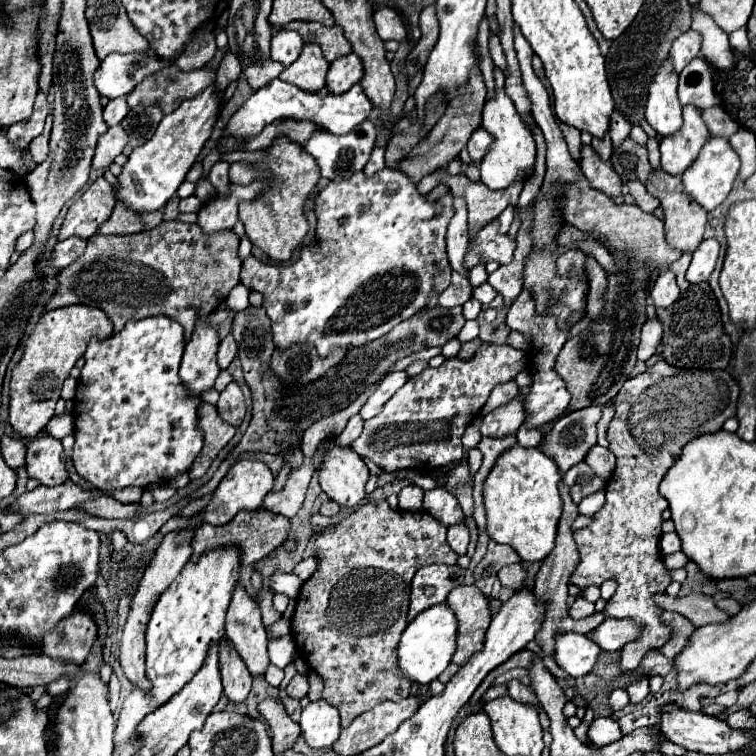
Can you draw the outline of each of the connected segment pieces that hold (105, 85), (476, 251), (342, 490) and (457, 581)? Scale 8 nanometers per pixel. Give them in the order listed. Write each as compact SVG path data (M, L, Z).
M111 53L97 67L93 75L93 85L103 97L115 99L131 93L135 85L143 81L143 77L171 64L171 60L153 59L151 53Z
M493 219L483 225L475 237L469 241L465 253L465 269L473 269L477 265L487 265L497 261L499 265L507 265L513 261L513 251L517 243L507 233L499 233L499 221Z
M333 441L327 445L327 455L319 467L319 483L329 499L339 507L359 505L365 499L367 479L369 469L357 453Z
M427 565L421 567L411 581L411 601L407 621L413 621L421 611L443 603L447 593L463 583L463 569L459 565Z

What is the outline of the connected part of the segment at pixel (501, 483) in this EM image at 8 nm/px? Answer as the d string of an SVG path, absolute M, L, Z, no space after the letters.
M515 445L505 451L495 461L483 487L489 537L513 547L521 561L543 561L555 547L557 523L563 511L559 481L561 471L555 461L545 457L537 447L523 449Z

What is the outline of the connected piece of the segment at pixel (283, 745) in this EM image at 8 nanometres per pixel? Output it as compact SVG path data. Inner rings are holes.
M269 697L269 699L259 703L259 713L265 717L265 721L271 729L273 751L281 753L283 749L291 749L295 739L301 735L301 729L295 721L291 721L283 703Z

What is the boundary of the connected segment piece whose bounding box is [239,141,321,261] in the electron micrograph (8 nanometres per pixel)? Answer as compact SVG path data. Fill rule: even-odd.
M277 141L277 145L269 147L269 161L257 163L265 165L265 169L273 169L273 189L265 193L265 197L257 197L257 201L241 203L239 219L245 225L245 233L249 241L259 247L269 259L289 261L293 251L301 245L309 231L309 221L305 217L305 203L315 193L315 187L321 179L319 165L309 157L301 145L293 141Z

